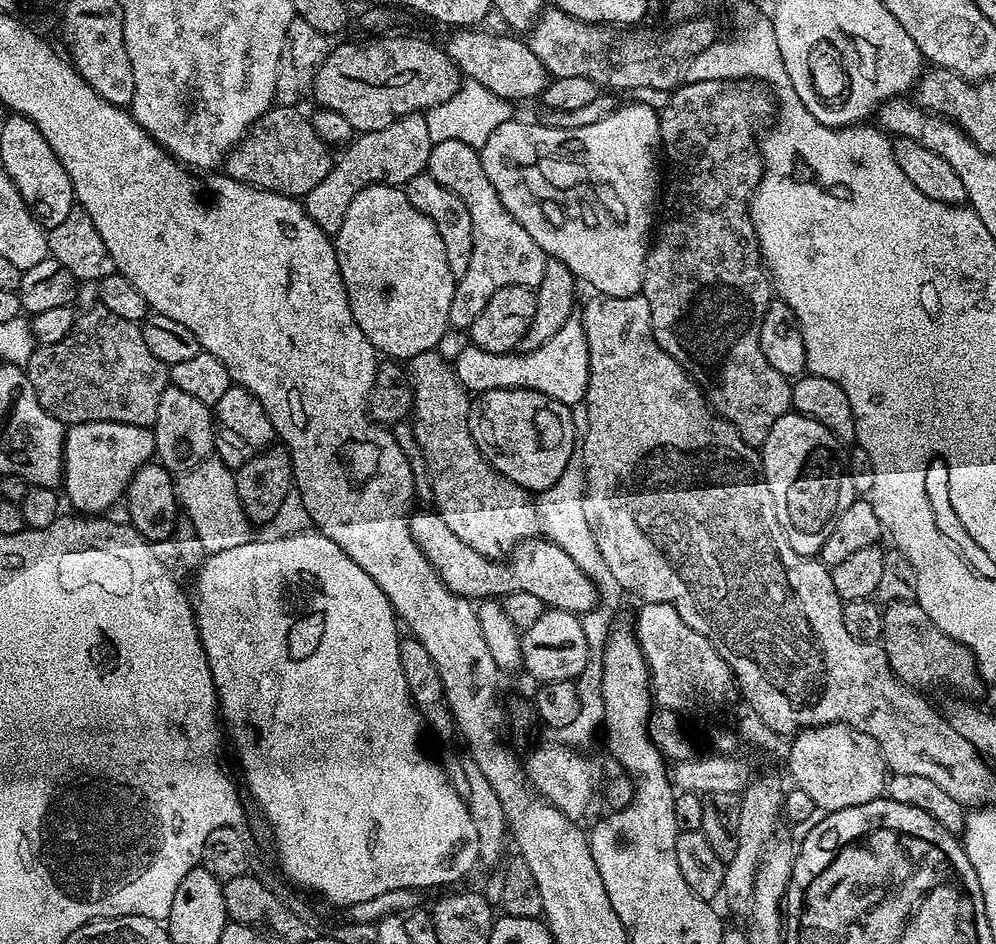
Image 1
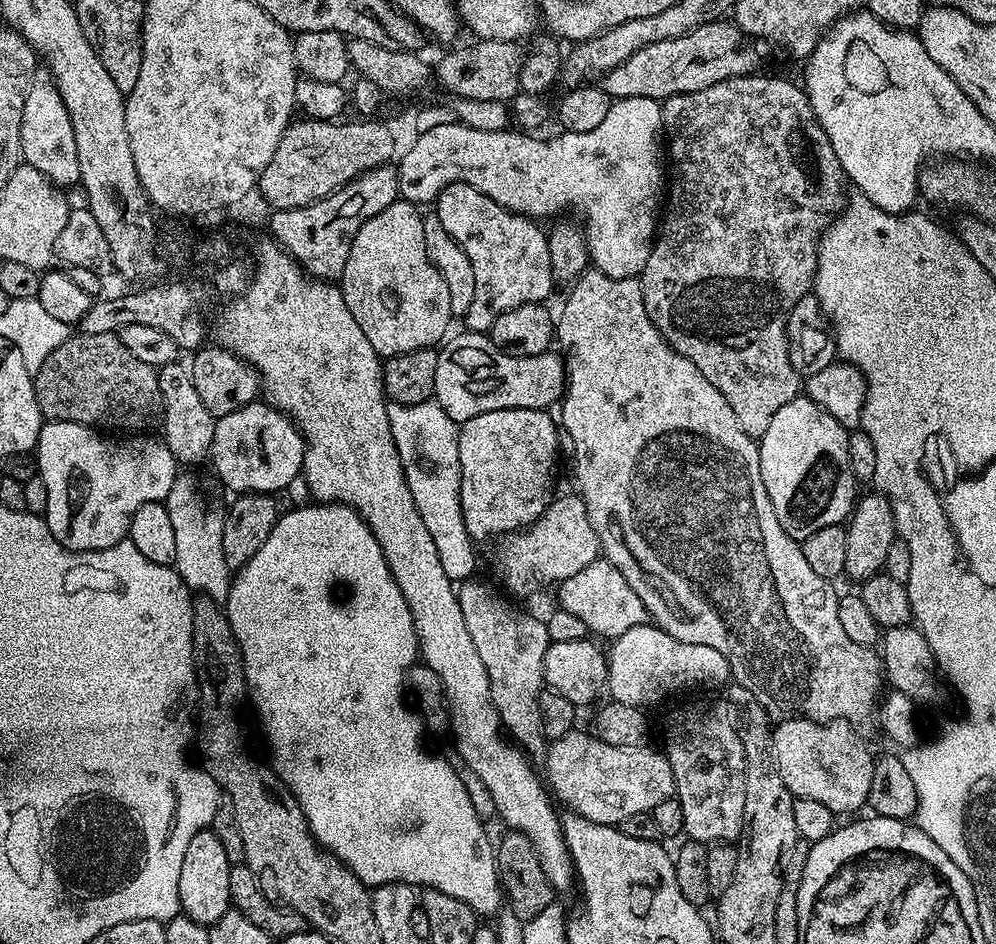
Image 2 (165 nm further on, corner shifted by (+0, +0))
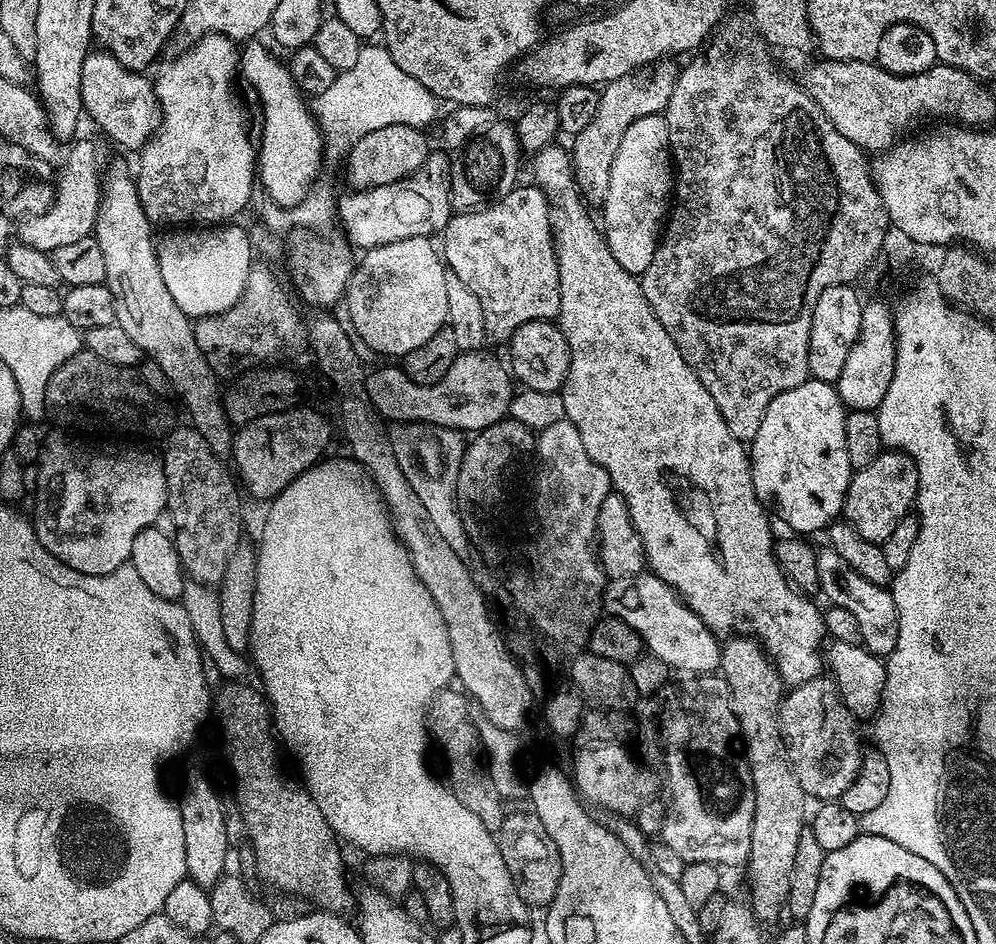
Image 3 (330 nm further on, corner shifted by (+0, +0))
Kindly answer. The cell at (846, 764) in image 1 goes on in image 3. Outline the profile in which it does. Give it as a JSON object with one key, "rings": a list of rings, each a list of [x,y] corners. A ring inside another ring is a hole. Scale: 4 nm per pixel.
{"rings":[[[817,678],[805,684],[795,685],[785,695],[780,706],[780,732],[784,735],[784,748],[788,752],[788,760],[805,797],[817,796],[817,801],[820,802],[836,802],[858,778],[862,747],[860,748],[860,736],[856,733],[857,718],[847,709],[835,683],[831,679],[824,679]]]}

